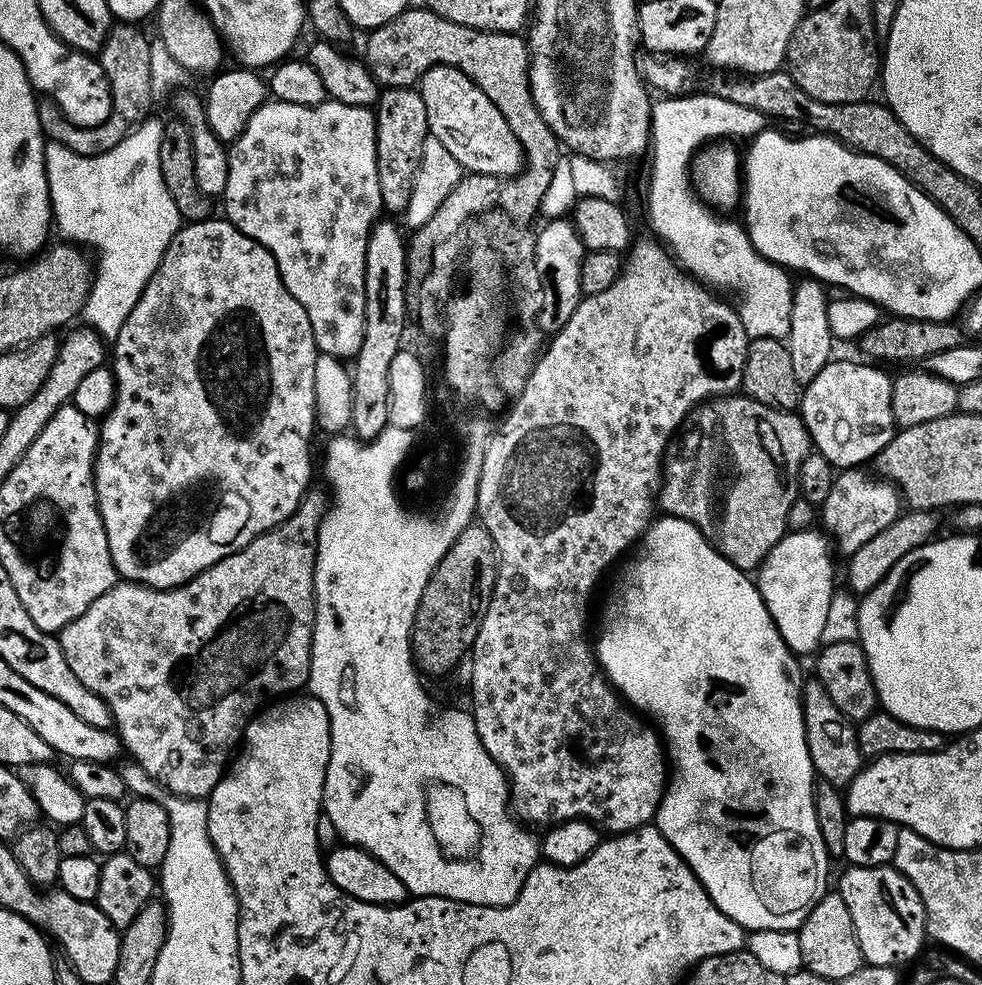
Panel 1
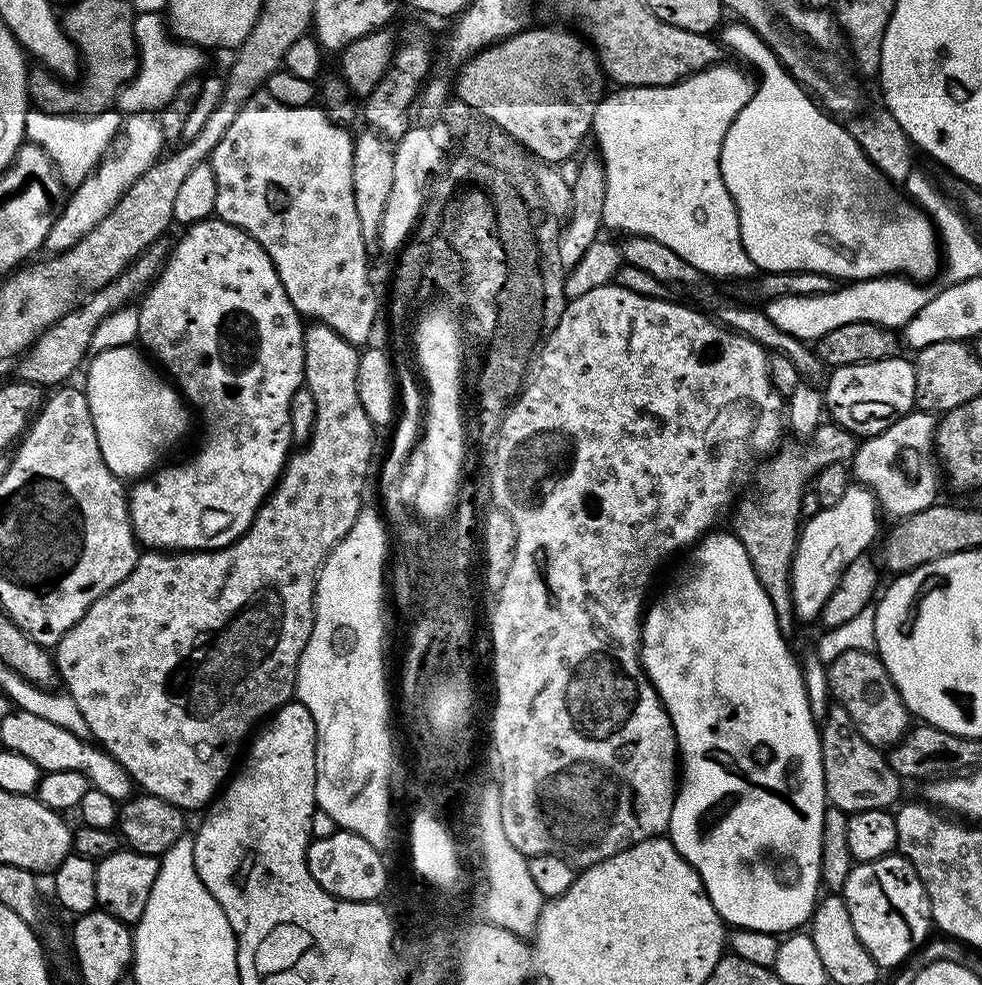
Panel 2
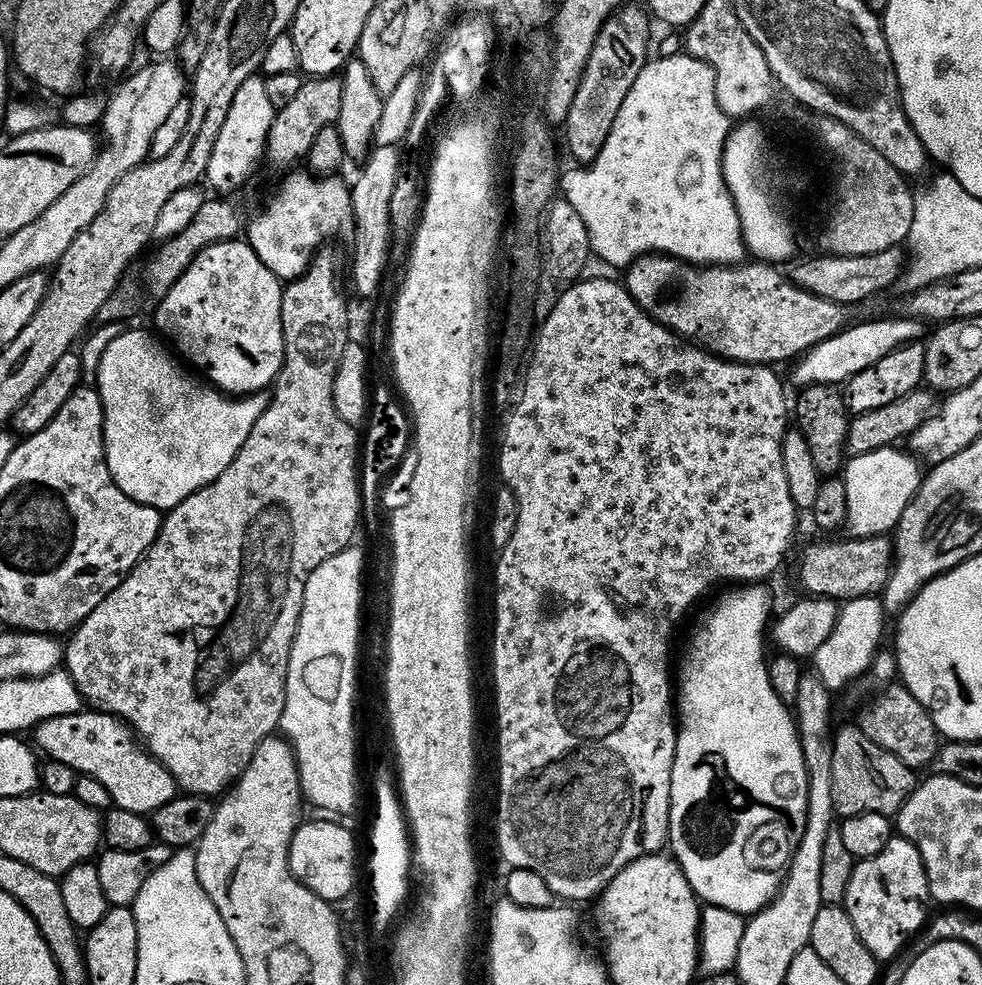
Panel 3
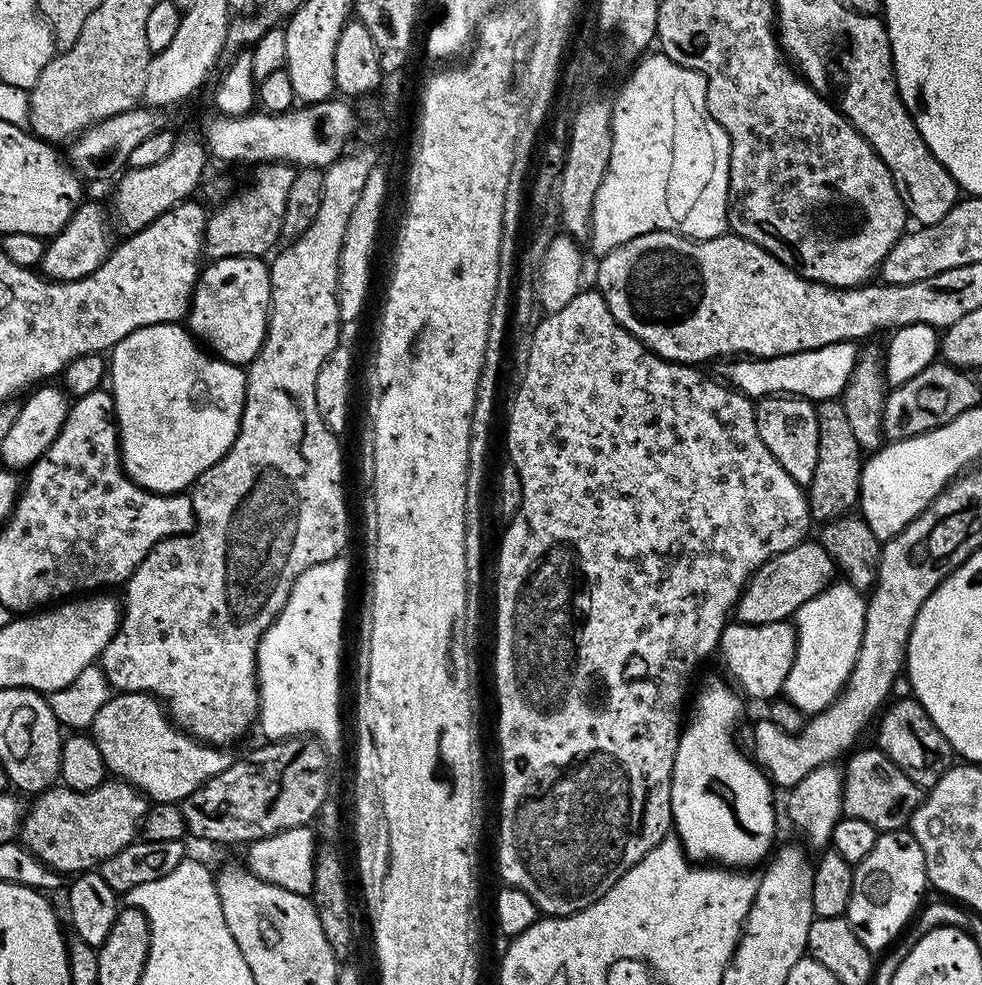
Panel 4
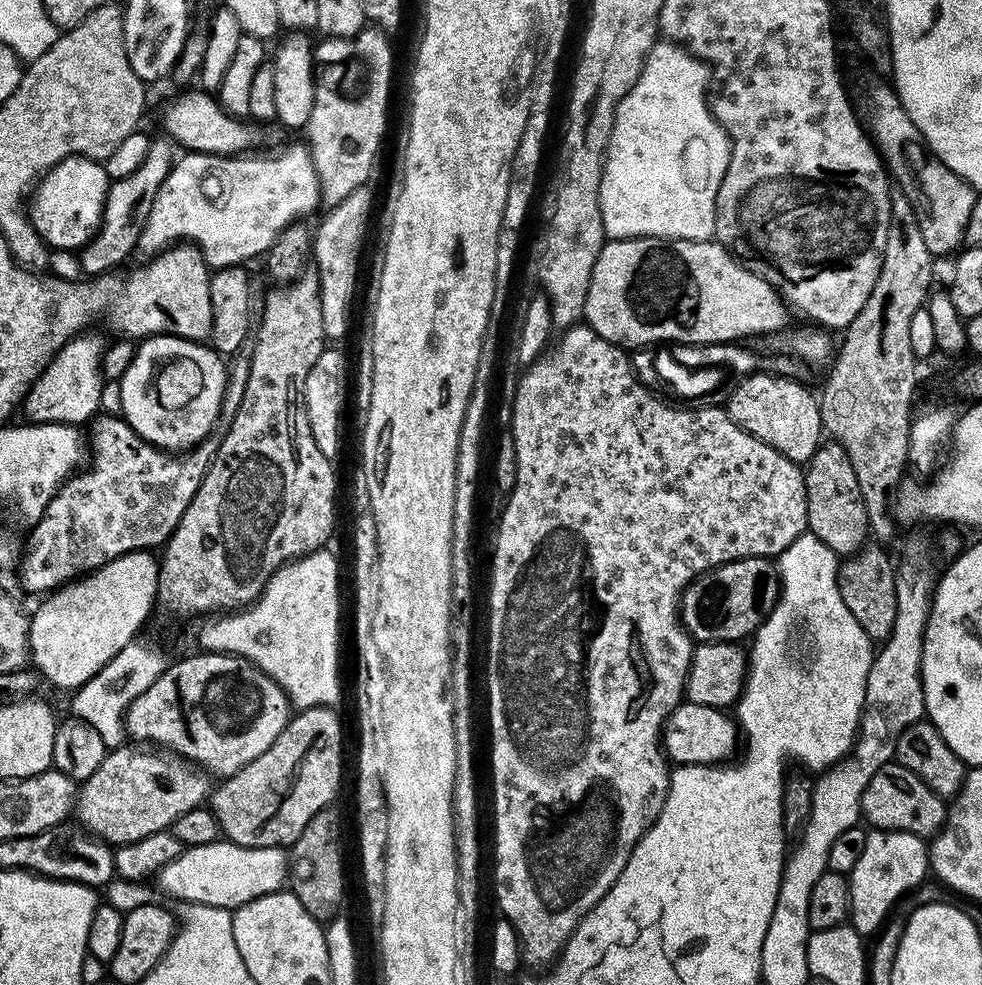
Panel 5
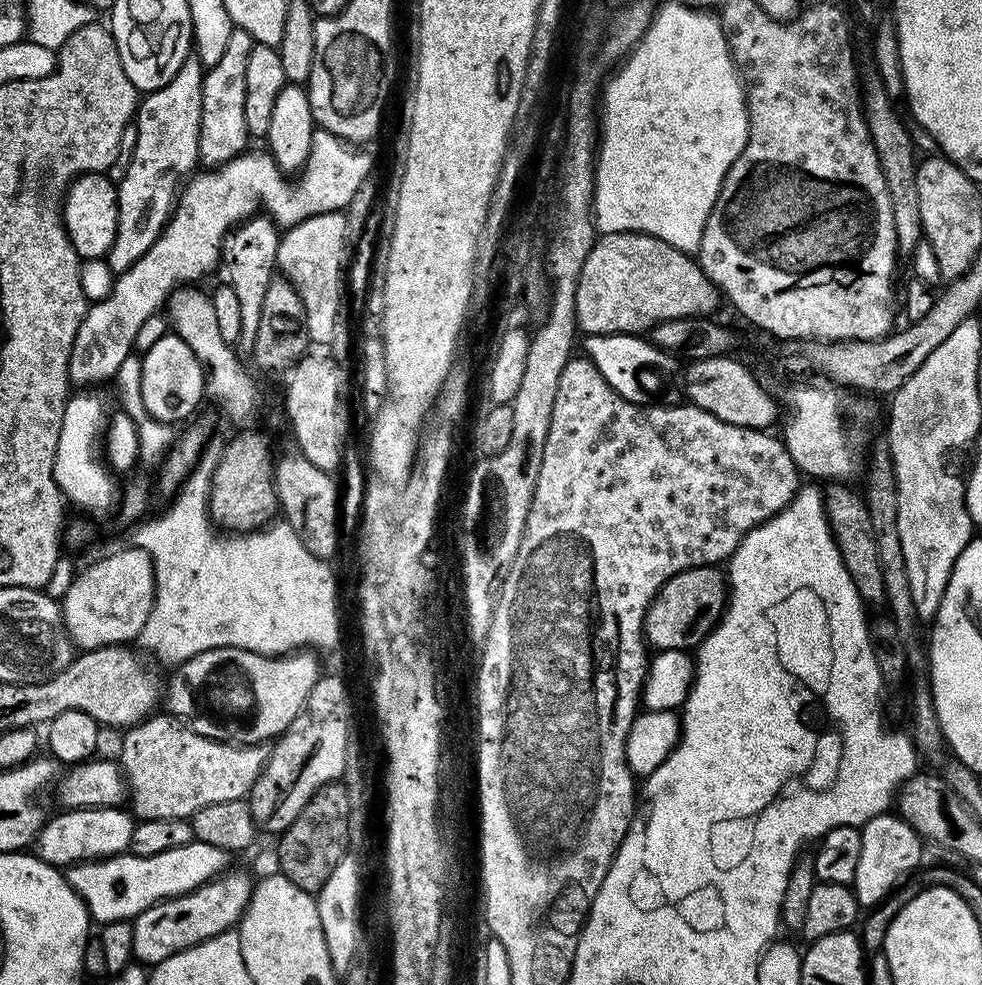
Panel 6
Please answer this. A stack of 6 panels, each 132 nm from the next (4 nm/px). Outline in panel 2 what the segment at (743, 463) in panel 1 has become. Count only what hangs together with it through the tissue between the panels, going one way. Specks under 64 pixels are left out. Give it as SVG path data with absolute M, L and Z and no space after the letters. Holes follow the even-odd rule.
M821 422L811 436L796 443L800 444L781 443L755 469L756 493L749 500L735 505L736 513L733 514L730 525L742 546L746 546L746 554L750 554L750 562L754 566L754 574L758 574L758 582L762 582L766 594L776 605L776 621L780 633L786 638L792 638L798 627L796 612L792 608L791 579L792 555L796 553L796 541L800 538L802 527L802 498L822 469L831 464L851 461L858 447L858 438L850 430L834 423Z

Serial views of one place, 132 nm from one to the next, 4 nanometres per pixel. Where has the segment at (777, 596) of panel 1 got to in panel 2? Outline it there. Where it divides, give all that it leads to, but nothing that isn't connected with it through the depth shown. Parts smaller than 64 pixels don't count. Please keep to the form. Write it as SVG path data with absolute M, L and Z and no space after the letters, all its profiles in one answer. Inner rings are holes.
M850 486L846 494L842 494L842 502L837 502L833 508L822 508L803 521L796 553L792 555L792 608L797 621L819 621L820 611L826 606L834 586L838 586L846 566L869 551L876 536L876 516L878 500L871 490Z

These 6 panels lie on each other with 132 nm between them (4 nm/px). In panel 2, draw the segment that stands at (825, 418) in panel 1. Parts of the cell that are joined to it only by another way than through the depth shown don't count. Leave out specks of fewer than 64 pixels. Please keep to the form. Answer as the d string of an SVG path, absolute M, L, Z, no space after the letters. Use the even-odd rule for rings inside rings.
M897 354L880 361L864 361L861 364L842 365L831 369L832 377L829 378L828 385L822 388L823 403L826 405L831 423L850 430L857 438L867 438L882 434L882 430L898 422L898 418L913 411L916 408L916 387L914 386L916 366L911 359L903 360L902 357L903 355Z

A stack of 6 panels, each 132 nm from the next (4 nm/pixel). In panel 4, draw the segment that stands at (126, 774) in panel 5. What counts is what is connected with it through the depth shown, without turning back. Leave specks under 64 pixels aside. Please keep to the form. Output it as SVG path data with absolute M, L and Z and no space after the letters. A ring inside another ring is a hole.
M119 778L105 779L92 792L75 792L63 786L45 788L35 797L33 804L27 805L24 820L20 823L19 843L29 848L39 860L61 874L79 874L95 869L110 854L118 854L126 845L137 839L141 831L144 816L150 807L143 792L139 792L133 784L127 784Z

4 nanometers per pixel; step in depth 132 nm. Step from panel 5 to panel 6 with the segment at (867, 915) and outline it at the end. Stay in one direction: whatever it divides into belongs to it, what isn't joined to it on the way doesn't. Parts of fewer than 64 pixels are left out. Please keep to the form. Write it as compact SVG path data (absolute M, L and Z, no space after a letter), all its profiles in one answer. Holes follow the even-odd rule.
M891 811L881 812L879 816L866 821L860 828L860 837L862 855L858 858L858 870L850 887L856 893L861 909L871 910L881 900L885 900L888 893L921 863L919 860L922 838L901 816Z

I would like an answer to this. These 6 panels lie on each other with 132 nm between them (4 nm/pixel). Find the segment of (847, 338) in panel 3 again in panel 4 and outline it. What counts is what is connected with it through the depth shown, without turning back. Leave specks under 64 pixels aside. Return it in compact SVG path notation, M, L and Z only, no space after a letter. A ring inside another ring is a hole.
M848 341L790 355L724 358L717 363L715 375L729 387L754 400L772 395L789 395L819 402L837 399L843 393L859 360L859 353L857 343Z

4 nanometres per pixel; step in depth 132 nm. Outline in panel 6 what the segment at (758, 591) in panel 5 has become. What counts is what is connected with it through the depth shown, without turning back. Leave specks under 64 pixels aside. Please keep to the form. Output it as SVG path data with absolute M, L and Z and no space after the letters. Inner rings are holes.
M719 567L688 568L658 590L644 619L644 635L653 649L692 650L712 633L726 607L726 576Z

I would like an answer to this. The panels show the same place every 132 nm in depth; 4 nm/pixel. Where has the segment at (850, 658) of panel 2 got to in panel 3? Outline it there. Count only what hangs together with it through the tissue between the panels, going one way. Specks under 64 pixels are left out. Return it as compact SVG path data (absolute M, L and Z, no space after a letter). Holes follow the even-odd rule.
M888 682L876 697L872 704L868 704L860 712L858 723L860 729L870 738L870 742L878 742L882 750L890 750L894 758L898 758L907 768L921 770L933 763L937 752L940 751L942 737L940 731L934 726L932 714L927 708L914 698L910 689L903 683Z

